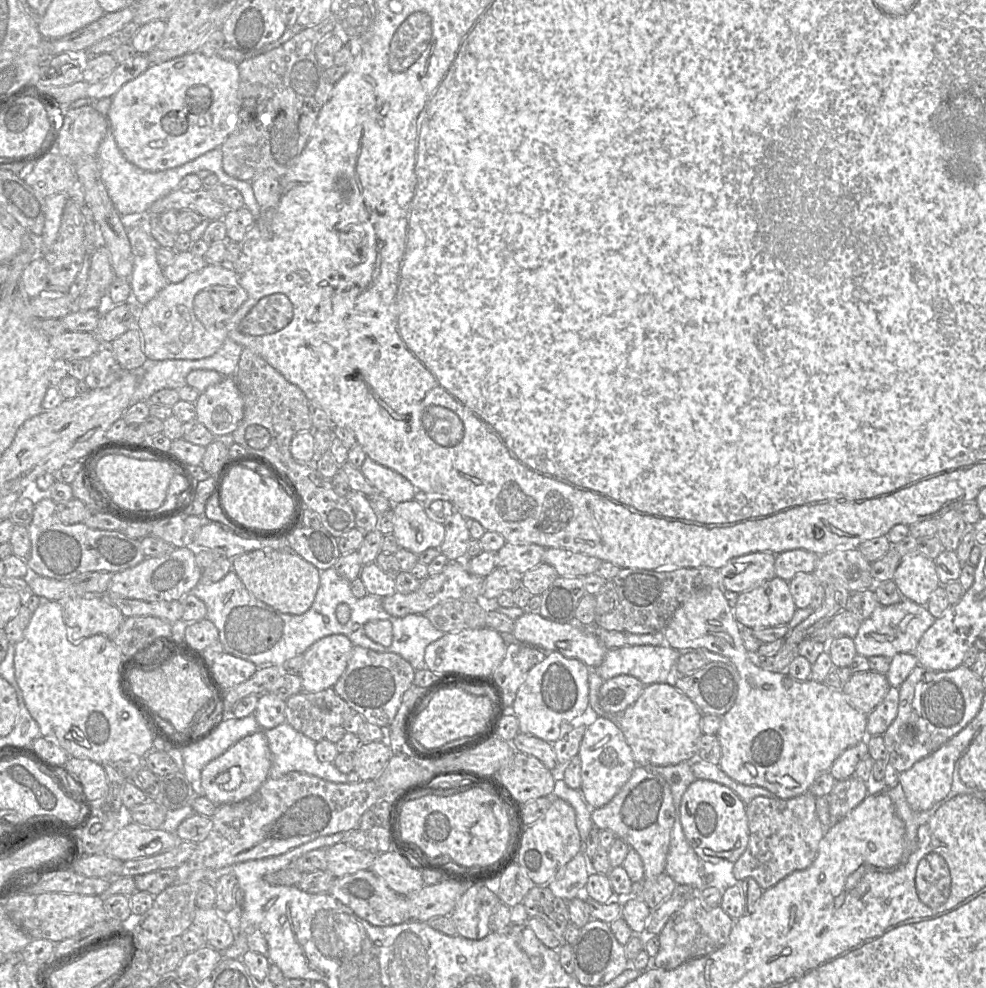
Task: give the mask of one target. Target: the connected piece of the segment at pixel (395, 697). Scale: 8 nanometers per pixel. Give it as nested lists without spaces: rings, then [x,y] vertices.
[[[354,646],[344,673],[332,688],[366,722],[388,728],[400,707],[402,695],[413,682],[414,674],[411,664],[398,654],[378,653]]]

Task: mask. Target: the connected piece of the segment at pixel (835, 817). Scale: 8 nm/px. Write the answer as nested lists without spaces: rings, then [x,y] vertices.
[[[854,774],[846,779],[836,781],[832,791],[827,795],[833,823],[845,817],[867,795],[867,785]]]

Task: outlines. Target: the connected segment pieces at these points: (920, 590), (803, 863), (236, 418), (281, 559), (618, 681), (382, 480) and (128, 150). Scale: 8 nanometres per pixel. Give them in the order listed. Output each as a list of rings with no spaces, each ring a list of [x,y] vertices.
[[[919,552],[902,557],[893,581],[903,599],[922,606],[941,585],[935,561]]]
[[[809,792],[790,799],[758,796],[747,804],[749,843],[741,857],[734,862],[733,868],[734,877],[738,882],[751,877],[757,881],[762,890],[767,890],[791,873],[804,870],[813,863],[826,830],[817,815],[816,798]]]
[[[233,377],[208,387],[195,405],[196,419],[214,436],[233,434],[243,419],[243,398]]]
[[[262,548],[238,555],[231,561],[232,570],[244,586],[273,609],[285,614],[301,615],[313,604],[319,587],[320,571],[296,553]]]
[[[631,675],[604,680],[599,690],[600,705],[609,717],[618,717],[637,700],[644,686]]]
[[[368,456],[360,470],[366,480],[394,504],[414,499],[415,487],[409,480]]]
[[[199,51],[150,65],[136,79],[124,84],[111,98],[108,122],[123,156],[135,166],[157,172],[182,166],[199,156],[221,148],[235,130],[240,111],[238,64],[219,55],[205,56]]]

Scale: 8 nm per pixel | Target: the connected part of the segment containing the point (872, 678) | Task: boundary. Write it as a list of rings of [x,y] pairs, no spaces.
[[[868,670],[853,674],[843,685],[842,692],[851,706],[869,715],[882,702],[889,688],[885,674]]]

